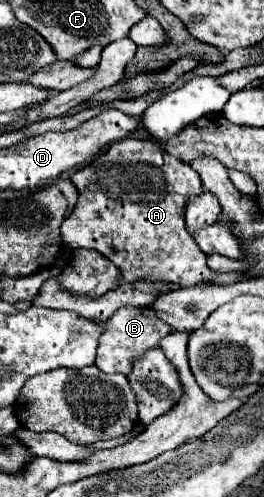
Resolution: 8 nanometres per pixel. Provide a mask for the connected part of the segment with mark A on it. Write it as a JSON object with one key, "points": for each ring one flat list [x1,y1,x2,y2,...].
{"points":[[124,138,110,144,108,152,72,174,78,190,78,204,62,224,62,240,70,248,90,248,100,252,120,270,120,284,138,280,160,280,178,286,202,282,232,284,242,282,242,274,216,274,206,264,206,254,198,248,184,224,184,210,190,196,202,194,198,174,172,156,166,156,154,142]]}

